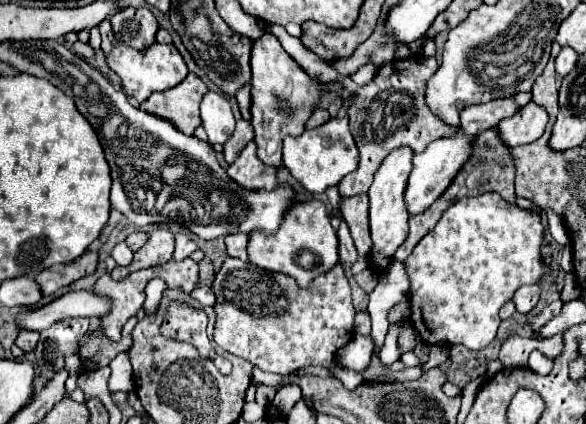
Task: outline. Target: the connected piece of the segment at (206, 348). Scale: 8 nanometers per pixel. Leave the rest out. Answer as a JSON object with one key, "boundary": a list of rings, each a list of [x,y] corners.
{"boundary":[[[175,301],[175,303],[171,303],[167,307],[165,321],[161,325],[161,335],[169,337],[169,339],[177,339],[177,341],[185,341],[185,343],[195,345],[201,357],[211,359],[223,375],[230,374],[232,364],[229,360],[219,357],[213,351],[205,329],[207,329],[207,315],[203,311],[187,307],[187,305],[181,305],[181,303]]]}

